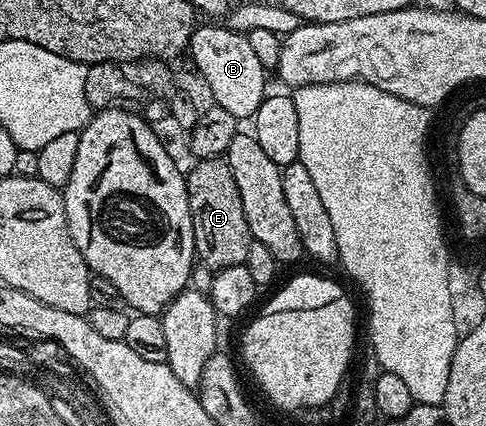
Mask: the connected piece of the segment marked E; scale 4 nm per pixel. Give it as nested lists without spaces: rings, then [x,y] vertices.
[[[207,157],[196,163],[193,170],[188,170],[185,182],[193,216],[196,260],[214,271],[243,265],[254,240],[247,227],[247,215],[243,215],[243,199],[239,199],[235,175],[231,175],[229,162],[221,157]]]

